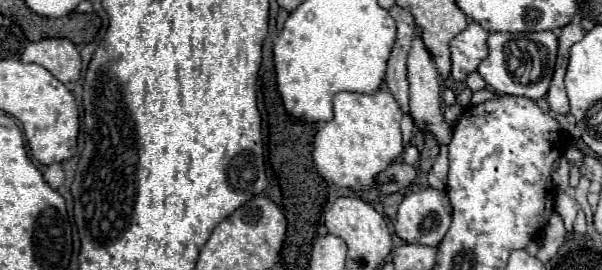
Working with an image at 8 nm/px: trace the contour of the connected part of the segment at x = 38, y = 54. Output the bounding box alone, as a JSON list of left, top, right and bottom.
[20,39,80,83]

